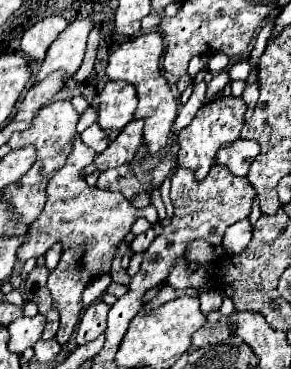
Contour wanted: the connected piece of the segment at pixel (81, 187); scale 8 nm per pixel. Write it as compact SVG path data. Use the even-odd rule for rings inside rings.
M77 133L73 139L73 149L67 157L67 163L55 171L55 175L47 183L47 203L37 217L37 221L31 225L31 231L27 233L23 245L17 251L19 261L27 261L29 257L41 257L45 255L45 249L41 245L53 245L55 241L62 243L63 253L57 267L50 273L47 287L52 296L53 307L61 315L61 327L55 335L55 339L63 345L69 341L75 323L81 315L81 291L87 287L87 283L111 269L111 259L115 255L115 247L119 241L125 239L129 233L133 221L137 217L147 217L151 223L157 221L157 211L153 205L147 207L133 207L127 203L119 191L105 191L97 187L89 187L85 179L81 177L83 167L93 163L95 151L87 147L81 141L81 135Z

